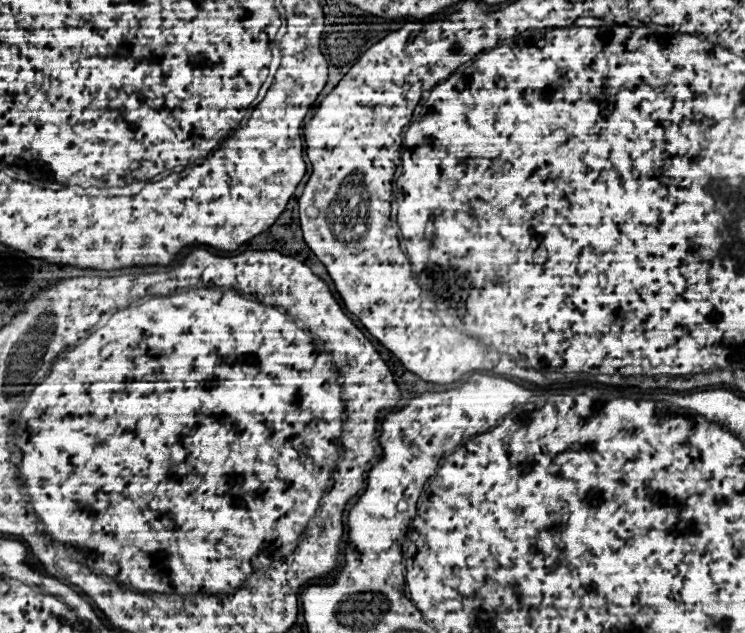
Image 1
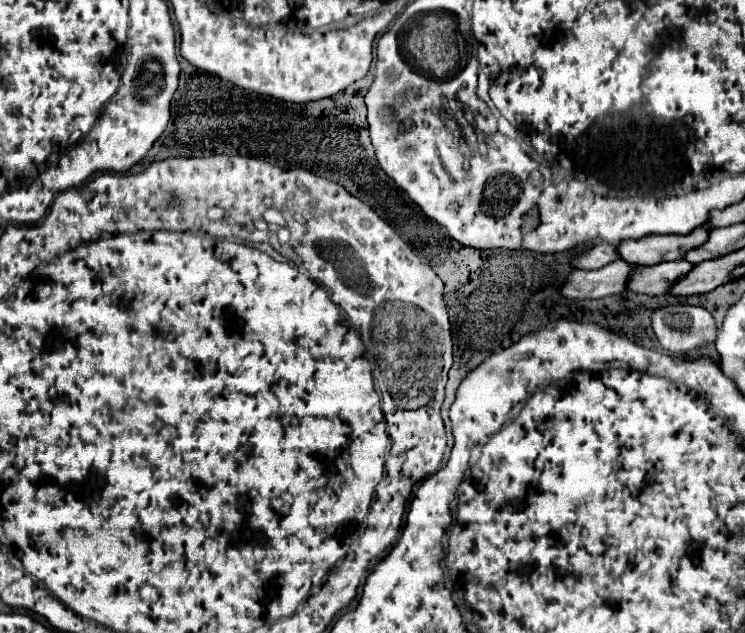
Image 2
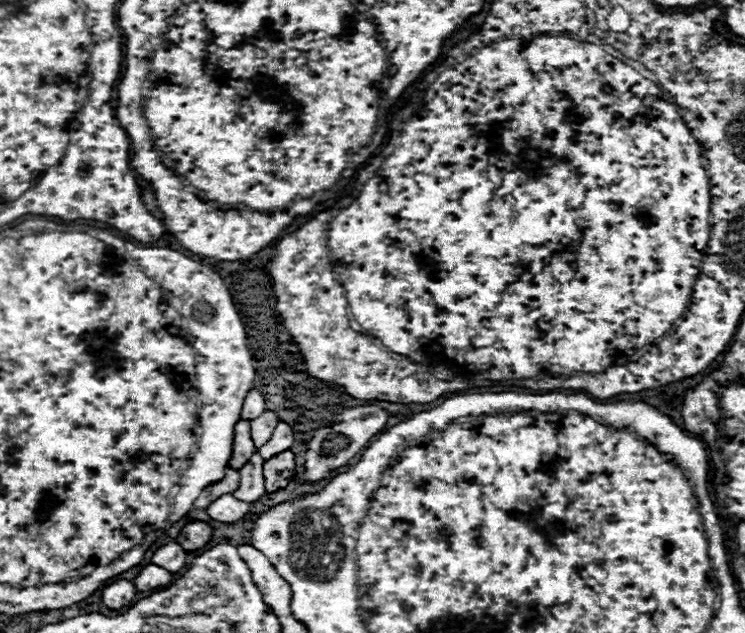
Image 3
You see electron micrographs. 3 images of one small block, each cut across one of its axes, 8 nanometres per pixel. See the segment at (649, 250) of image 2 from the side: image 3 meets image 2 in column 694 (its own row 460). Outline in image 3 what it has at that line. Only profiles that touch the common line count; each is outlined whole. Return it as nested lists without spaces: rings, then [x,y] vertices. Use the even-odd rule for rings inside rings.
[[[236,422],[234,428],[234,444],[232,444],[232,460],[230,466],[236,466],[236,470],[240,466],[244,466],[248,462],[248,458],[256,452],[256,446],[252,444],[252,436],[250,436],[250,422]]]

